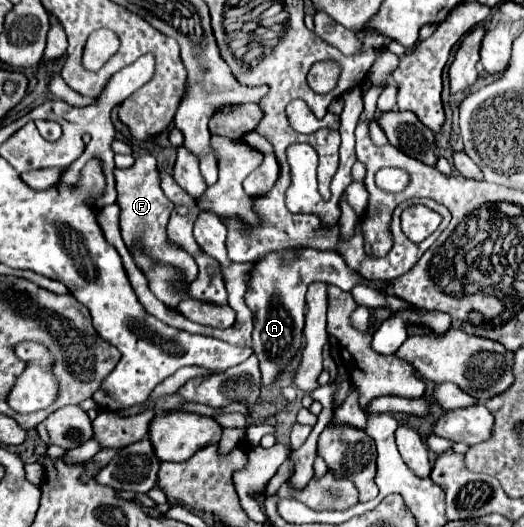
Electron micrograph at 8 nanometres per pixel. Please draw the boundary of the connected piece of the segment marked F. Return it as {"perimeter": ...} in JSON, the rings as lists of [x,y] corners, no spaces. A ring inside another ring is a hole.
{"perimeter":[[[147,153],[137,157],[131,169],[115,169],[115,181],[117,181],[117,205],[121,207],[119,223],[121,223],[121,235],[125,245],[139,241],[151,253],[153,259],[179,267],[187,275],[187,281],[191,283],[197,275],[197,263],[187,251],[183,251],[177,243],[171,243],[167,239],[167,221],[175,205],[163,195],[155,157]]]}

